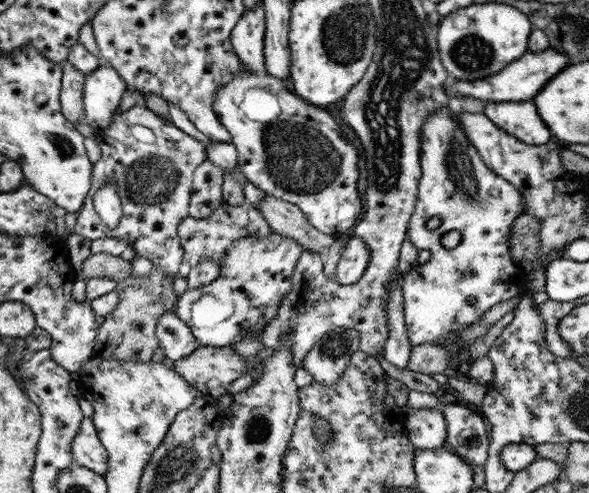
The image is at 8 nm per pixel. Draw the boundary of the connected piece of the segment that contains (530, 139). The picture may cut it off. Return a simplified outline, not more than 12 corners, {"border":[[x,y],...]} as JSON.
{"border":[[485,101],[499,129],[527,145],[551,141],[533,103]]}

